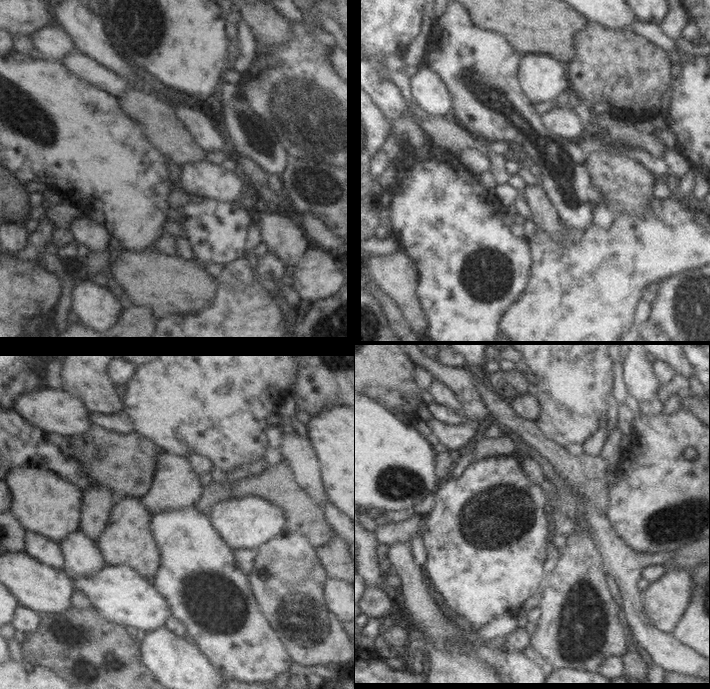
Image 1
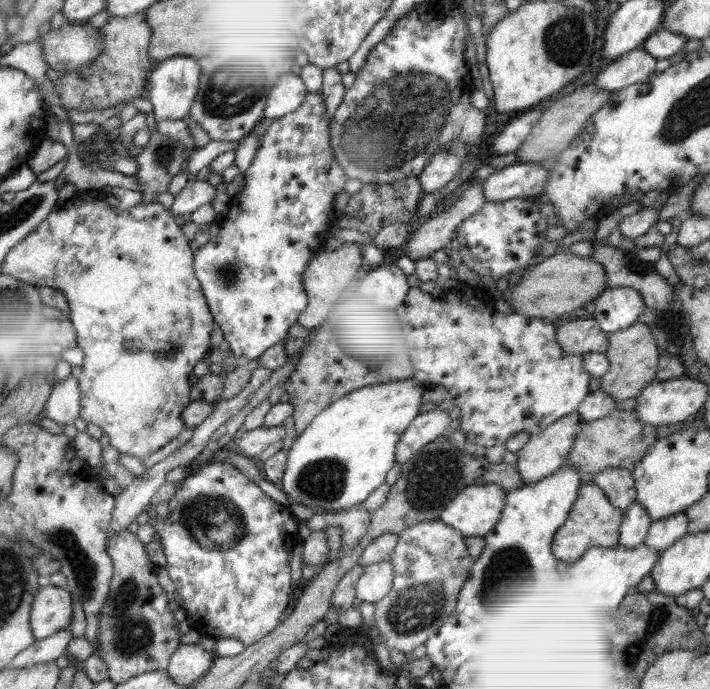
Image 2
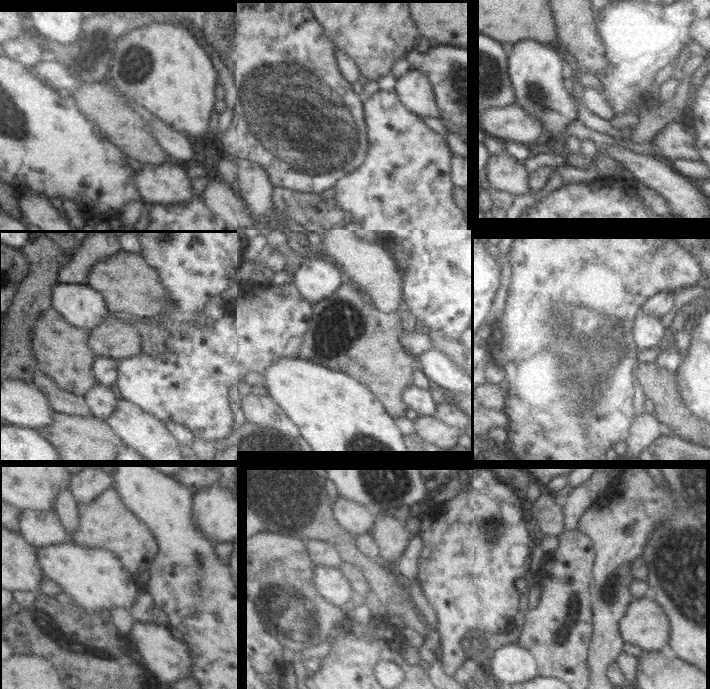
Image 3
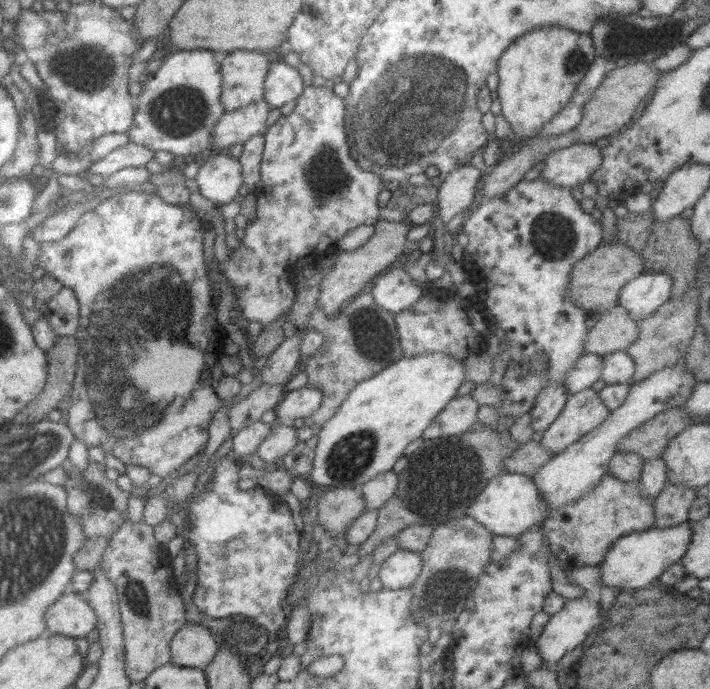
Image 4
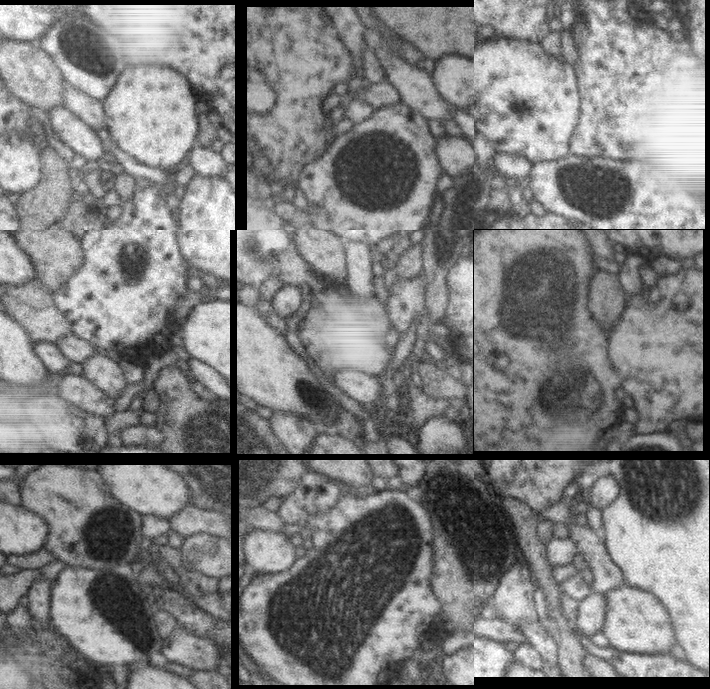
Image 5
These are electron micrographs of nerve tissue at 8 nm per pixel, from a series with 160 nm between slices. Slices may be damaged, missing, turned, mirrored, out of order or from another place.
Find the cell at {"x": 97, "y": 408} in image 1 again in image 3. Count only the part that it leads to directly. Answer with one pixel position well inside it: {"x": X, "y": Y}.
{"x": 63, "y": 352}

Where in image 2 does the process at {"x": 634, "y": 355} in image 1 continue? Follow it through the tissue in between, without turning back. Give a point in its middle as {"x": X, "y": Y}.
{"x": 63, "y": 408}

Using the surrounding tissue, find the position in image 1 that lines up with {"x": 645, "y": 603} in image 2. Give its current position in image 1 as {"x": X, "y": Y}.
{"x": 63, "y": 614}

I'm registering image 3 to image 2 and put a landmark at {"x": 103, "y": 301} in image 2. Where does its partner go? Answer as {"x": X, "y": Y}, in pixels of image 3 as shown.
{"x": 606, "y": 309}

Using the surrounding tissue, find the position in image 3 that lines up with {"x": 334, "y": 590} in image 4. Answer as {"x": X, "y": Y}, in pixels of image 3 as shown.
{"x": 385, "y": 600}

